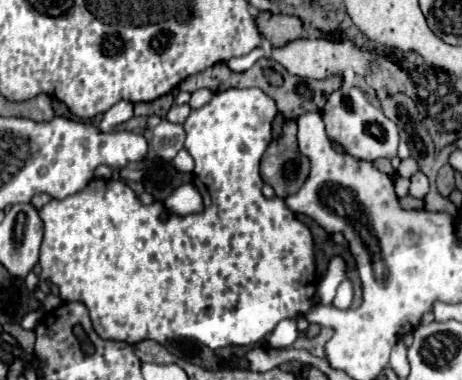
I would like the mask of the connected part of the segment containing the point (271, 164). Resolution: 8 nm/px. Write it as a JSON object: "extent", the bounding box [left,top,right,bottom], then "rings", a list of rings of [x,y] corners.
{"extent":[260,121,310,199],"rings":[[[288,121],[282,129],[282,137],[268,145],[260,161],[260,175],[264,183],[274,187],[278,197],[286,199],[304,185],[308,173],[310,161],[298,151],[296,123]]]}

